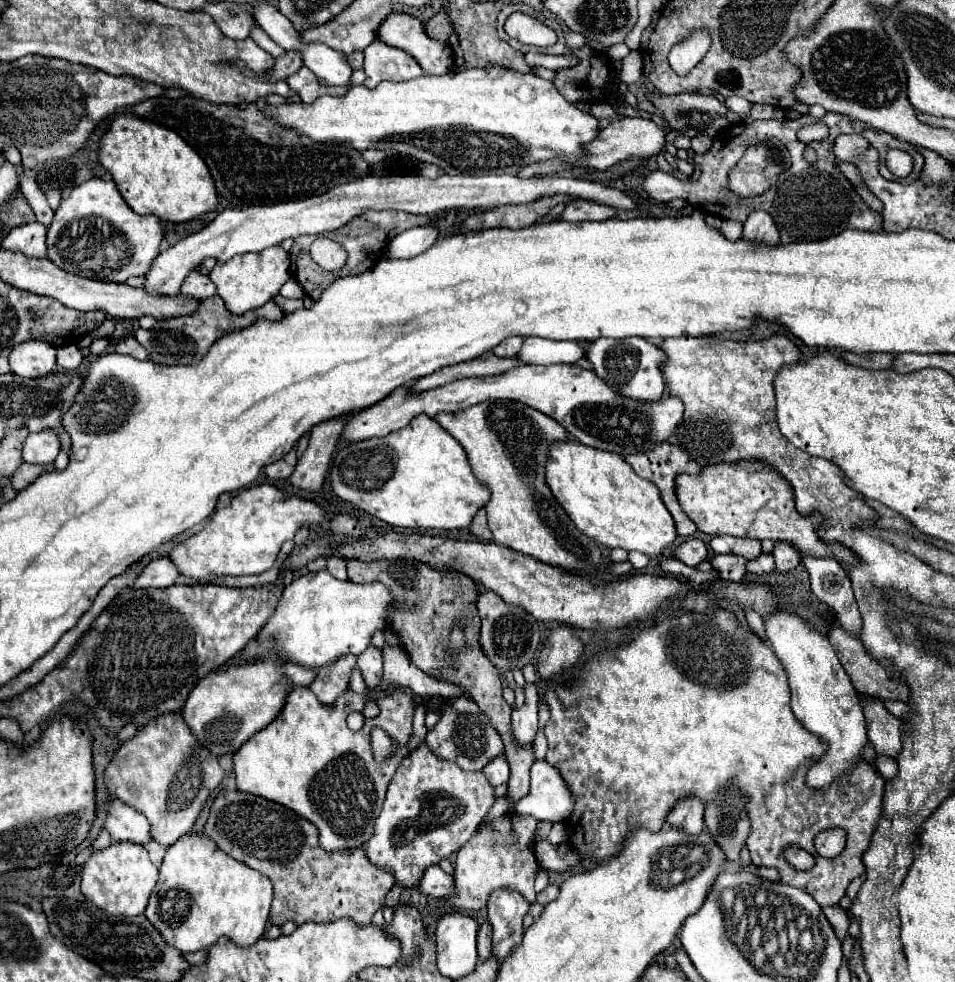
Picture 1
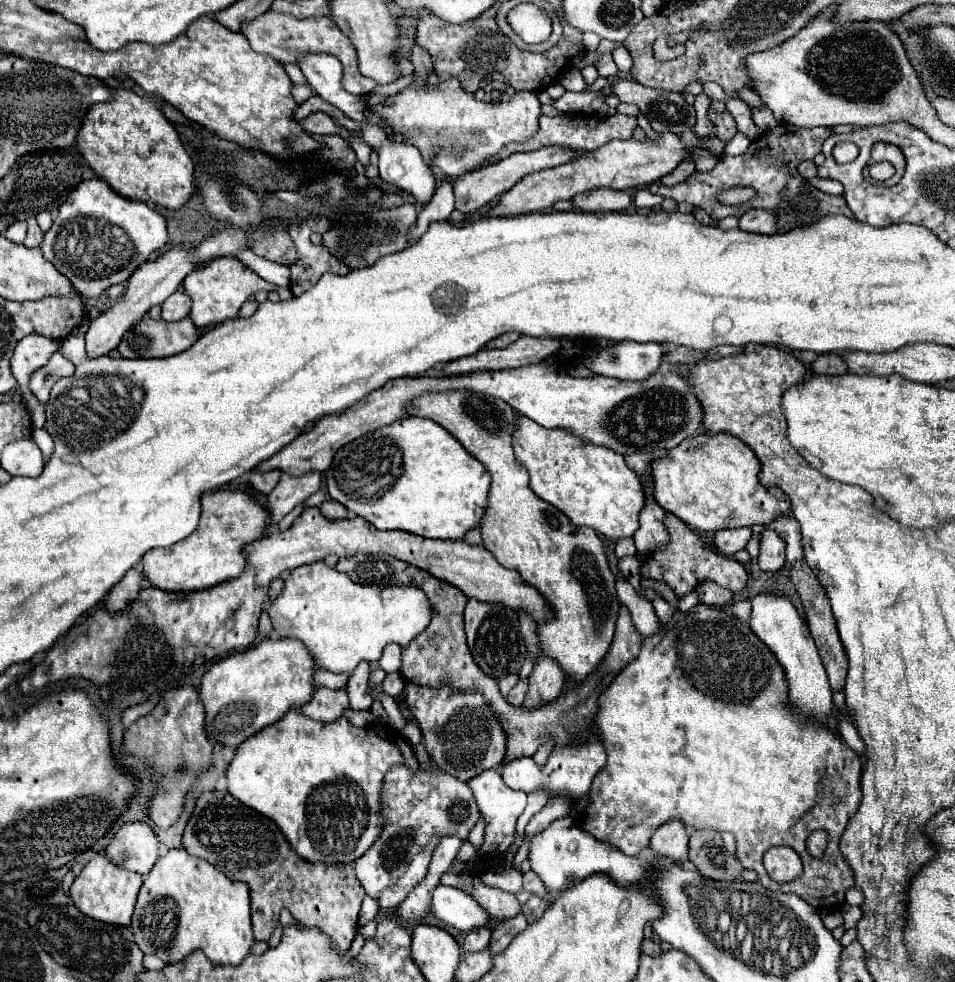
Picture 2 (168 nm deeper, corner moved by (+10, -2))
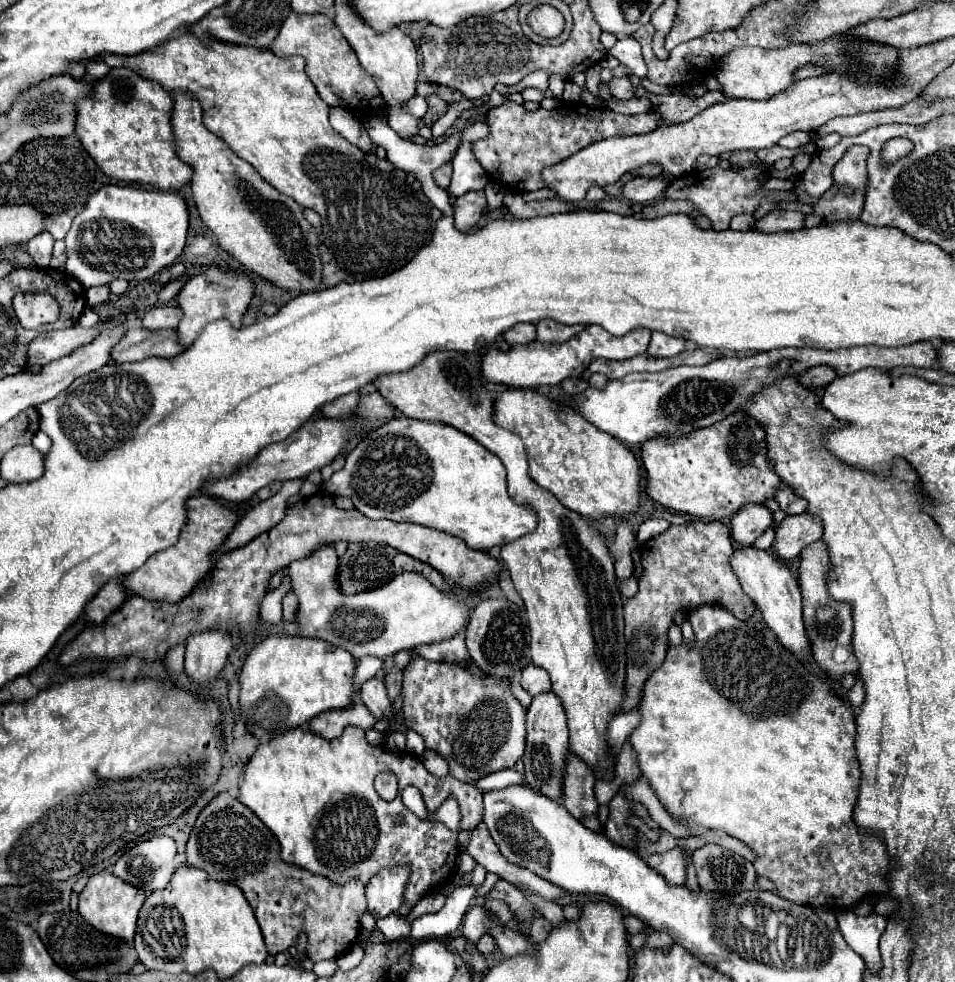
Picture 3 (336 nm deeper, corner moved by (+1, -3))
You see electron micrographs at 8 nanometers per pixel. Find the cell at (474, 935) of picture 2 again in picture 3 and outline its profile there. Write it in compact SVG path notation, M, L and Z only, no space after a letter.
M470 907L468 913L464 915L464 923L462 923L462 933L468 941L476 943L482 935L486 935L490 929L490 919L488 919L488 911L484 907Z

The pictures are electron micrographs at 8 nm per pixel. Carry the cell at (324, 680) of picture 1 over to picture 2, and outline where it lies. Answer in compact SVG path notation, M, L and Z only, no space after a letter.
M317 688L313 698L301 708L301 714L321 722L333 722L343 716L345 708L349 708L349 698L345 690L331 690L331 688Z

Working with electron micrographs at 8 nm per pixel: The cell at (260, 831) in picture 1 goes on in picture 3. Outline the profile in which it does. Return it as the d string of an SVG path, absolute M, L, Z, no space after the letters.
M220 793L218 797L214 797L198 815L186 847L186 865L206 871L214 881L226 881L240 887L250 907L254 909L254 915L258 919L270 955L278 955L290 949L292 945L298 945L298 935L306 933L308 937L306 955L310 957L312 963L324 959L338 959L354 945L354 939L360 931L358 917L360 913L366 911L364 885L358 879L352 879L346 885L334 885L332 881L316 877L302 867L284 863L280 859L280 845L276 837L270 833L270 829L246 805L242 805L238 799L234 799L228 793Z

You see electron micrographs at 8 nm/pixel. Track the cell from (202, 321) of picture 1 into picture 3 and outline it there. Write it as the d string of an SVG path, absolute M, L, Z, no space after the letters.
M132 325L126 331L126 337L120 339L118 347L110 351L110 359L114 359L116 363L136 363L146 357L176 357L182 351L184 347L178 343L176 331L148 331Z

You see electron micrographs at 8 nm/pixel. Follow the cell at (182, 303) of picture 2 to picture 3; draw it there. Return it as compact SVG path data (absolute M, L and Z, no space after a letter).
M152 307L142 317L142 327L150 331L176 329L180 319L182 319L182 311L178 307Z

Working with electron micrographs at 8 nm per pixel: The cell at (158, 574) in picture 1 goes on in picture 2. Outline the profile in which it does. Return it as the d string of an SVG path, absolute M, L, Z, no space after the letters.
M133 568L129 570L121 582L117 582L117 586L113 586L113 590L109 592L107 600L105 600L105 606L109 612L119 612L123 610L129 602L133 602L137 598L137 594L143 590L145 586L145 578L141 578L141 568Z

